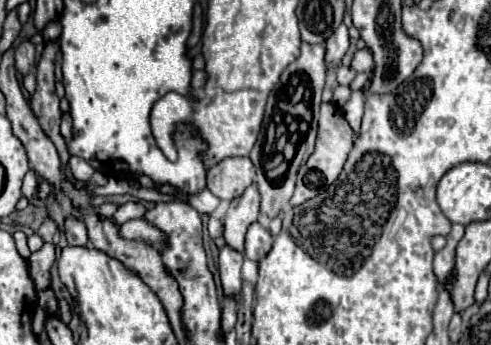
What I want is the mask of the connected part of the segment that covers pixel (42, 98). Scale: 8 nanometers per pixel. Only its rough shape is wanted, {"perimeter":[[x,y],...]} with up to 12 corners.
{"perimeter":[[46,43],[30,99],[42,131],[56,145],[62,167],[70,153],[60,135],[60,99],[54,89],[58,45]]}

